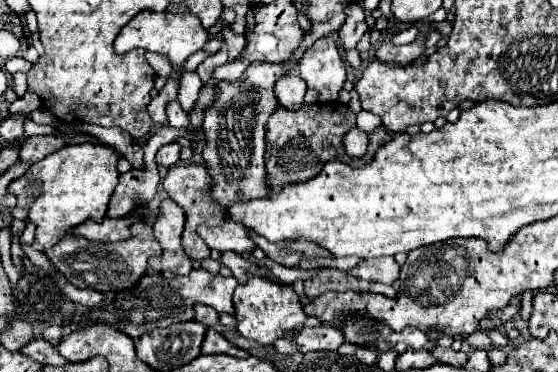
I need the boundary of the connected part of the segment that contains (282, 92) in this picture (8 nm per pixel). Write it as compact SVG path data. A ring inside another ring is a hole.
M297 71L289 73L289 75L283 75L277 85L275 85L275 93L277 93L277 99L279 99L279 105L287 107L287 109L299 109L305 101L305 81L301 79L301 75Z

